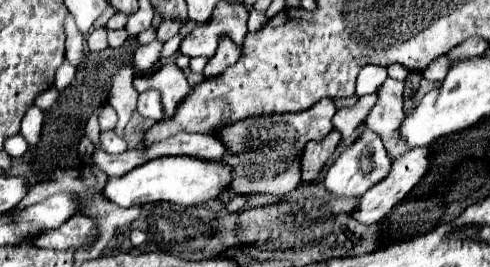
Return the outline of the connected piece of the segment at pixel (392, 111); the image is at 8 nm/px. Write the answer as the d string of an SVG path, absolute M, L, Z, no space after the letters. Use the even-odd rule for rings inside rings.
M386 78L384 84L376 90L376 96L378 100L372 106L370 114L366 116L366 126L380 134L388 150L388 156L398 158L408 150L406 146L400 146L400 140L396 138L396 130L400 128L400 118L404 118L404 110L402 110L404 82Z

